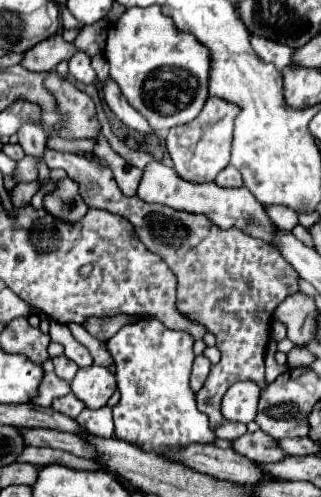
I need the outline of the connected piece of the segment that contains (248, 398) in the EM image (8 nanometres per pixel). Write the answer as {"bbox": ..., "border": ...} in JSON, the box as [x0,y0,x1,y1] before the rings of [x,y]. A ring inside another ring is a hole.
{"bbox":[221,381,259,423],"border":[[[239,381],[229,387],[229,391],[223,397],[221,413],[229,421],[237,423],[251,423],[257,413],[257,401],[259,401],[259,385],[253,381]]]}

